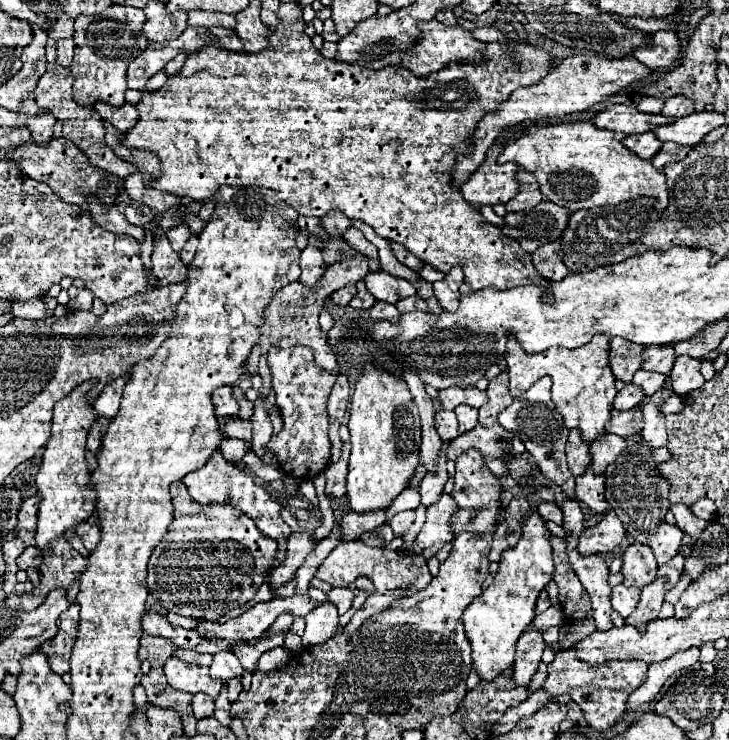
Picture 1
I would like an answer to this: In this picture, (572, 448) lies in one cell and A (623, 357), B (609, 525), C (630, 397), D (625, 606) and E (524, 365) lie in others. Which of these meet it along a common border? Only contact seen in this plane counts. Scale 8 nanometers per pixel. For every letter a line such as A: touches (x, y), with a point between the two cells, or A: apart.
A: apart
B: apart
C: apart
D: apart
E: touches (580, 434)

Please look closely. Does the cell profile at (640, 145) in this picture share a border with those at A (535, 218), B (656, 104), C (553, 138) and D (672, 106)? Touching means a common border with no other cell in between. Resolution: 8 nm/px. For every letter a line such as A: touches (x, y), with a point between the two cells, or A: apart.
A: apart
B: apart
C: touches (633, 152)
D: apart

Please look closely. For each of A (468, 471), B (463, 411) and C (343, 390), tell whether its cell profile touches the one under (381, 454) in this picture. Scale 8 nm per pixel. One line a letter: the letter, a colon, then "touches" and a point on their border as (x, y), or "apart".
A: apart
B: apart
C: touches (348, 401)

